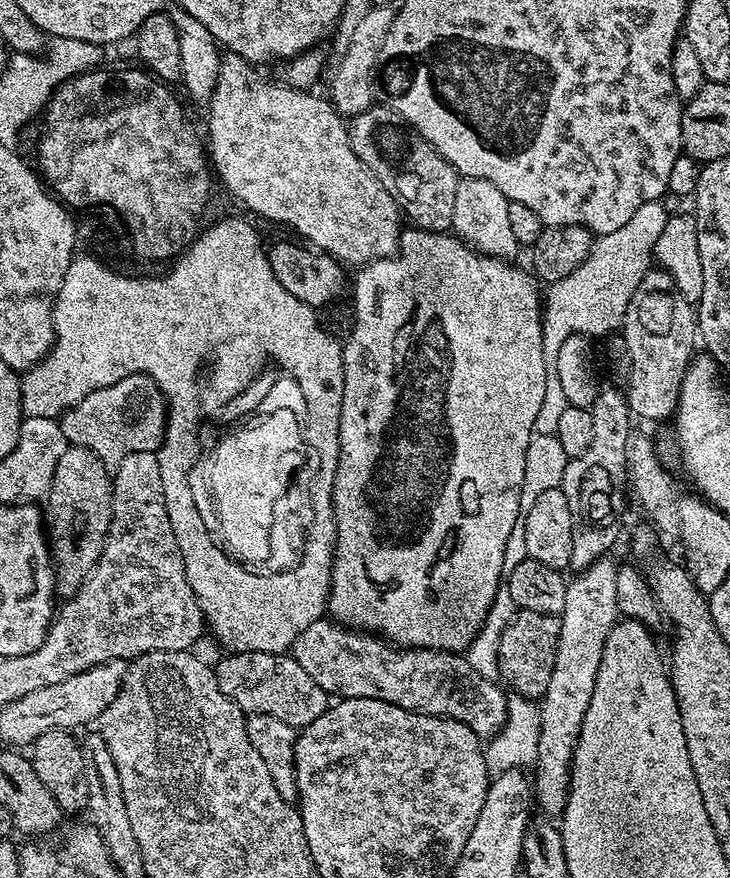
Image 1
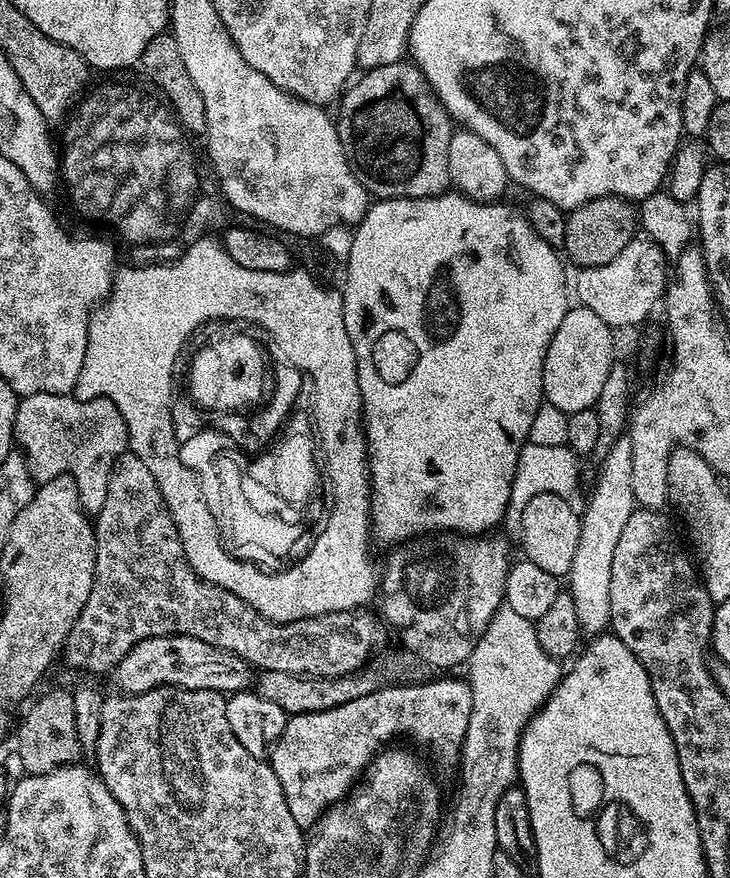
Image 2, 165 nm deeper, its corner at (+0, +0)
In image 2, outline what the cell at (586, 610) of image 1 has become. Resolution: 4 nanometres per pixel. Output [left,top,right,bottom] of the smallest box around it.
[566,435,638,634]

